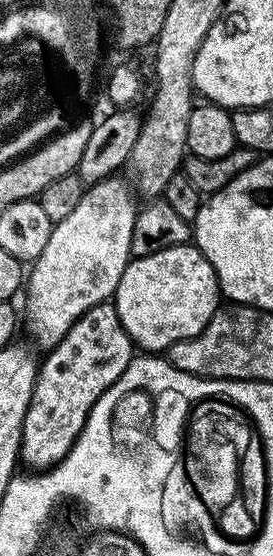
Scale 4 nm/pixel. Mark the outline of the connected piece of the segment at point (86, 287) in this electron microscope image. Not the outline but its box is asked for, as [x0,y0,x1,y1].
[27,176,139,348]

